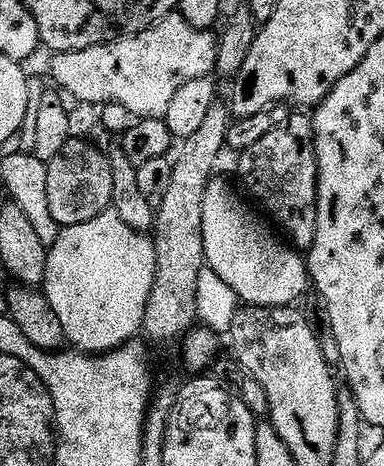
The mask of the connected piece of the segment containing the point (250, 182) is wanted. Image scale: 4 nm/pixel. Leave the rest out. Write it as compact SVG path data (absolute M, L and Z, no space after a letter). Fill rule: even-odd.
M291 114L288 122L276 126L276 130L272 130L272 134L264 134L264 138L260 138L260 142L256 142L256 146L241 153L239 160L242 160L238 164L238 172L242 175L242 184L262 203L261 211L277 225L281 235L293 247L299 250L309 250L314 245L316 222L318 221L318 159L314 149L314 126L311 117Z

